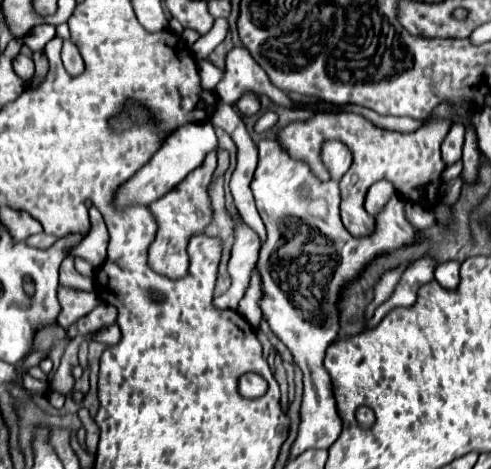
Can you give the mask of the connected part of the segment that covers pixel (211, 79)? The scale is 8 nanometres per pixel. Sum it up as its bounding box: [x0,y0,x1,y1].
[199,60,223,90]

